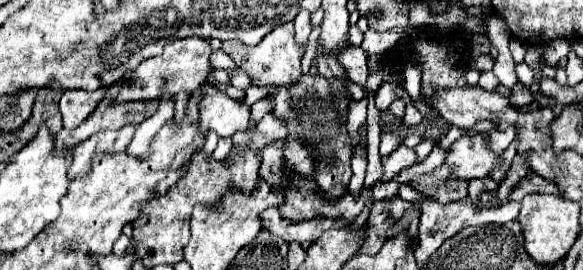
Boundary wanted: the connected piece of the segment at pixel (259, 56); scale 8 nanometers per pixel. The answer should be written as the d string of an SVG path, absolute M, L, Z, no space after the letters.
M293 21L285 23L285 25L277 25L271 33L267 33L267 37L263 37L263 41L255 47L243 45L241 41L225 41L221 45L221 49L233 57L233 61L237 63L237 67L241 67L249 77L251 83L257 87L267 87L267 85L291 85L293 81L299 79L301 75L301 59L305 53L305 45L299 45L295 41L295 27Z

